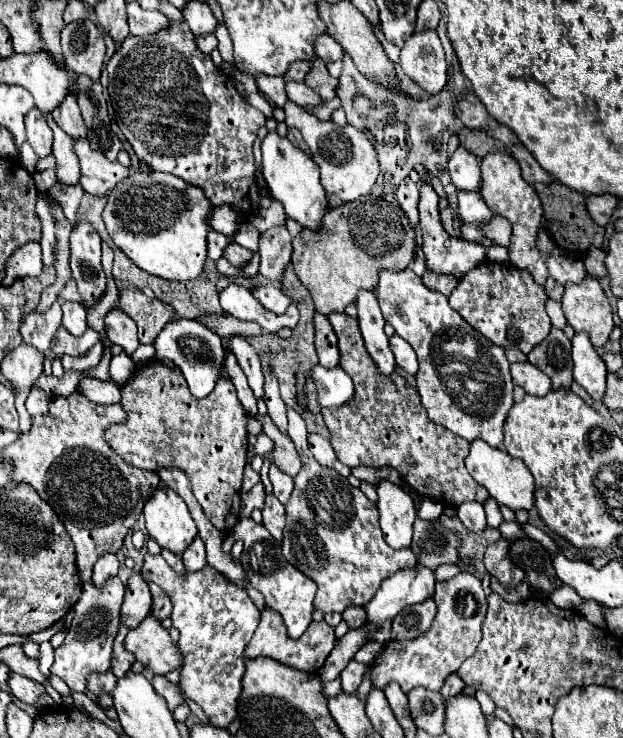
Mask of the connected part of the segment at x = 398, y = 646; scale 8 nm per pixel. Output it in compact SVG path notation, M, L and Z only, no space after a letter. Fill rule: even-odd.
M461 572L455 578L437 582L433 600L437 604L437 616L429 632L423 632L407 642L387 642L371 668L373 686L383 690L391 682L397 682L405 694L415 686L439 692L445 678L457 672L459 666L475 652L477 644L481 642L481 620L487 612L487 596L481 582L473 574Z

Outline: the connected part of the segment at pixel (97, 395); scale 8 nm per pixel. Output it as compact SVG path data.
M85 378L79 382L79 392L85 394L95 404L117 404L121 400L119 386L113 382L103 382L95 378Z

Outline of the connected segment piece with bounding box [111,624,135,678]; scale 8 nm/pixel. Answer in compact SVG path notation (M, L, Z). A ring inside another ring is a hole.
M121 624L117 638L114 640L111 672L113 672L117 678L125 676L125 672L127 672L127 670L133 666L133 662L135 662L135 656L129 654L129 652L123 648L123 640L125 640L128 632L129 629L124 624Z

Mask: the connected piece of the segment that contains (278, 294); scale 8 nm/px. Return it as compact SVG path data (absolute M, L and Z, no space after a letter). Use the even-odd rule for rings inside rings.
M267 284L267 286L255 286L255 288L251 288L251 292L273 314L283 314L287 310L287 306L291 304L289 296L285 296L283 290L275 288L271 284Z

